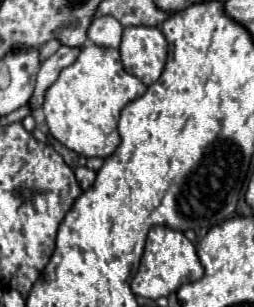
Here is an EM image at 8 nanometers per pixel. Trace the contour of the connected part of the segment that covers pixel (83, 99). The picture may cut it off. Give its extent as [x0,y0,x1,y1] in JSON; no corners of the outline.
[43,44,147,158]

